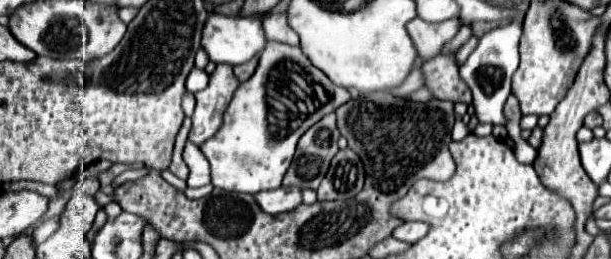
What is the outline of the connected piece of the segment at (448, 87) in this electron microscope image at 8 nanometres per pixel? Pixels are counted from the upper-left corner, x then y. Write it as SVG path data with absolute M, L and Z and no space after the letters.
M434 56L432 60L422 64L424 86L430 90L436 100L452 100L452 102L472 103L472 94L458 74L458 64L454 56Z

